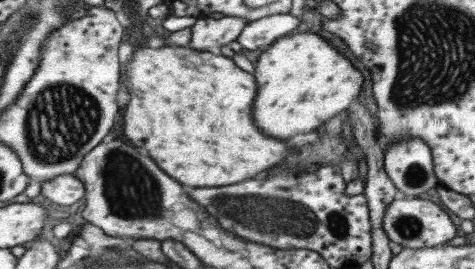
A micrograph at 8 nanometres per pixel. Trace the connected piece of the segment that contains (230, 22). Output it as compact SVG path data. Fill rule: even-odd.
M209 16L197 18L189 27L189 47L193 50L201 50L201 52L213 52L213 48L233 42L246 22L244 18L229 16L219 19L212 19Z

